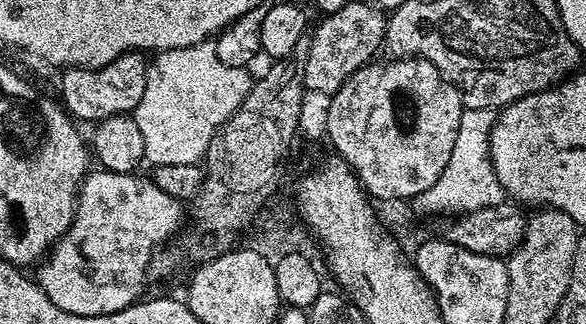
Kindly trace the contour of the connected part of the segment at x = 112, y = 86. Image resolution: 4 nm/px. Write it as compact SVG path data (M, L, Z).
M132 51L121 54L113 59L113 63L100 69L66 70L62 74L63 82L59 85L61 104L79 123L98 123L113 115L134 114L137 103L141 103L141 95L145 95L148 64L148 58L142 52Z

